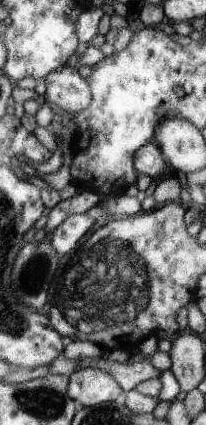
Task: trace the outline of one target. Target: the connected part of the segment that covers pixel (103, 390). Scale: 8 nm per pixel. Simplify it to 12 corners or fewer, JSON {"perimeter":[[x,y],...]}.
{"perimeter":[[83,368],[67,392],[79,407],[115,401],[123,390],[108,372]]}

